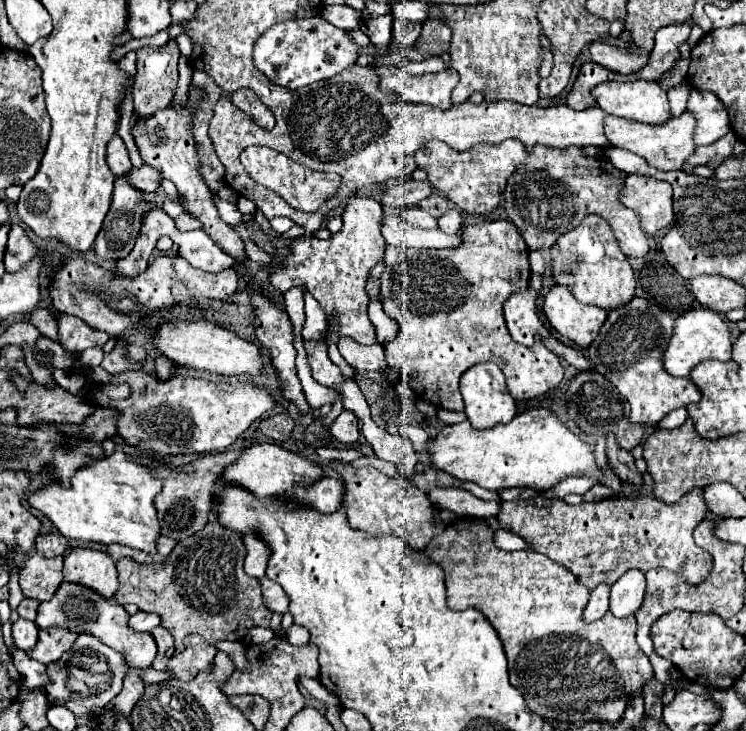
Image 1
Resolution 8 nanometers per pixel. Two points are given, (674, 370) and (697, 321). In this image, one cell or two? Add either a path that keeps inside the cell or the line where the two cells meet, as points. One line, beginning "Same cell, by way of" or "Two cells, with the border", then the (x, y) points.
Same cell, by way of (675, 368), (685, 338)

